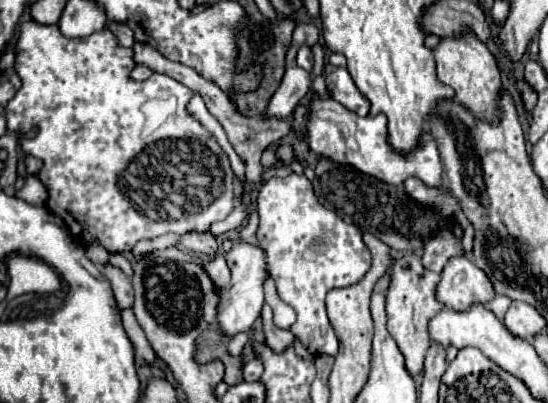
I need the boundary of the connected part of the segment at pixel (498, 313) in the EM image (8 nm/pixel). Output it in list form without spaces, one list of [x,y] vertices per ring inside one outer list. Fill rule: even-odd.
[[[495,295],[491,301],[485,303],[485,307],[491,309],[491,311],[495,313],[495,317],[499,317],[501,321],[503,321],[505,311],[509,309],[509,305],[511,305],[511,299],[509,299],[509,297],[503,297],[503,295]]]

